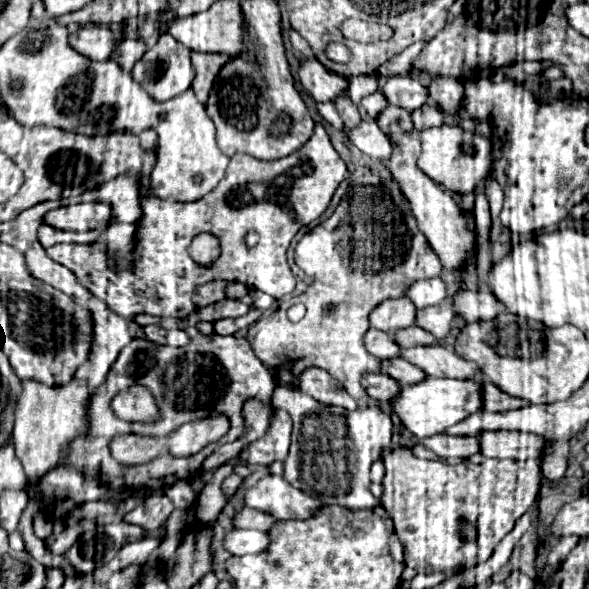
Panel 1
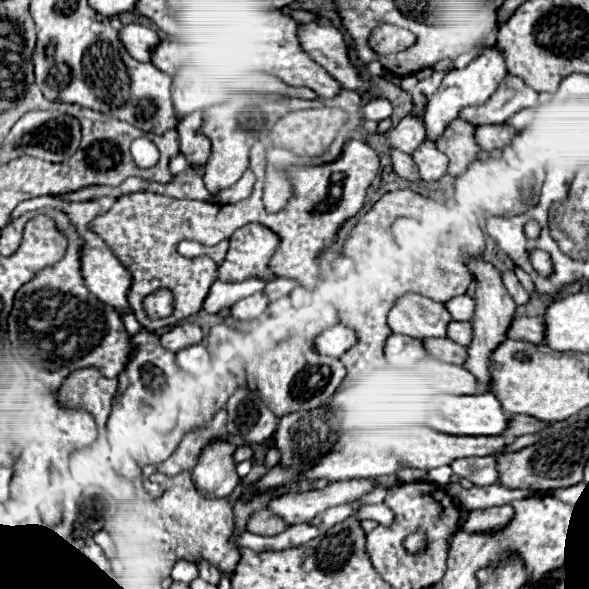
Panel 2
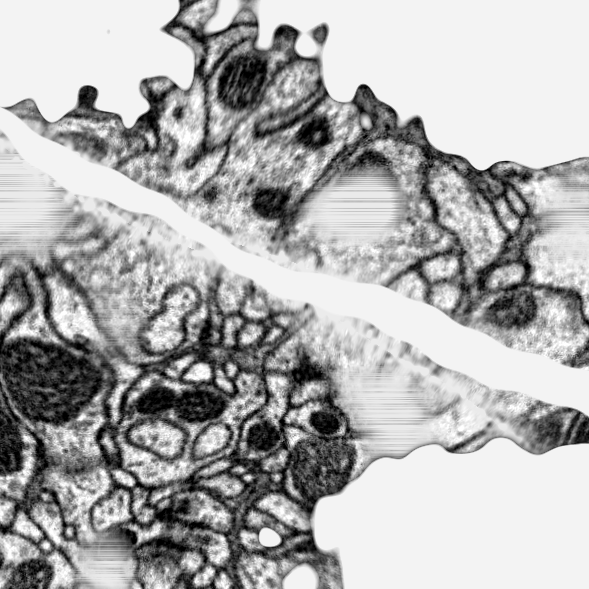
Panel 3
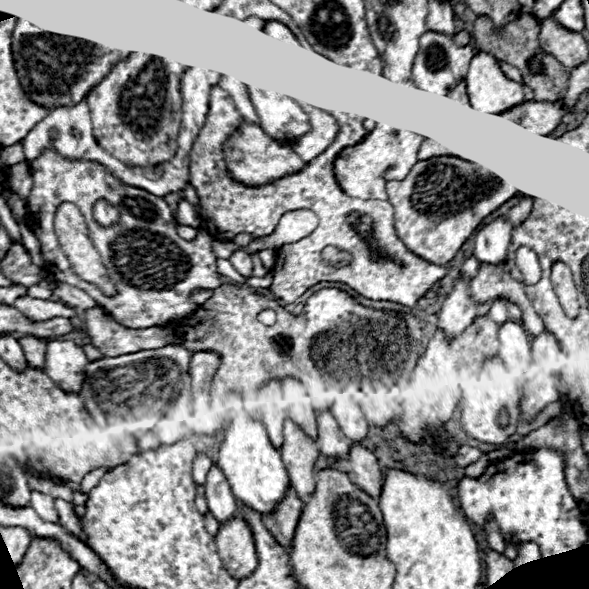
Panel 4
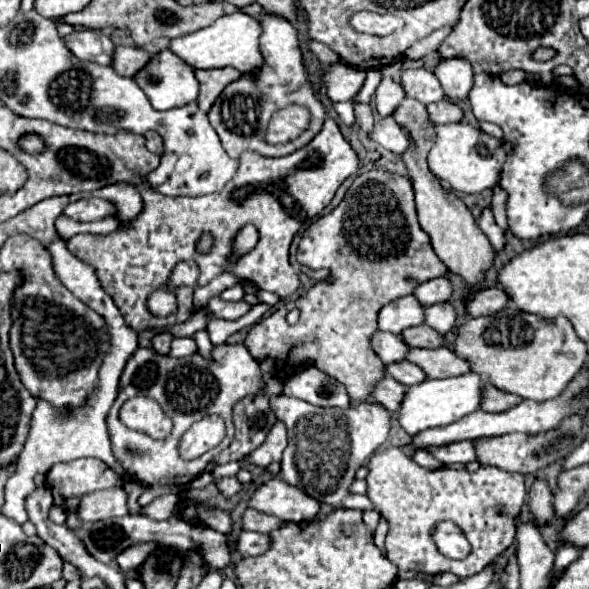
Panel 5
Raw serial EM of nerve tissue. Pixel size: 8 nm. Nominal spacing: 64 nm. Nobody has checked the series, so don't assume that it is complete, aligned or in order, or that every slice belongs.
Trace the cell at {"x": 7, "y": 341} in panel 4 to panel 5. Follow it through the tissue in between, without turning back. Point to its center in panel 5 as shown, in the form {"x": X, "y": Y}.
{"x": 250, "y": 544}

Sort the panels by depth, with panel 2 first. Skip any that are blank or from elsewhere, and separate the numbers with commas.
2, 3, 5, 1, 4

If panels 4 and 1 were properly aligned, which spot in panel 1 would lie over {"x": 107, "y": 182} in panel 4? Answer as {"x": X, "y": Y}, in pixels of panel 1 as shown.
{"x": 99, "y": 388}

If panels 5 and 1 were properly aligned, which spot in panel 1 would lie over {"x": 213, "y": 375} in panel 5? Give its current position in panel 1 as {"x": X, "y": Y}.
{"x": 220, "y": 366}

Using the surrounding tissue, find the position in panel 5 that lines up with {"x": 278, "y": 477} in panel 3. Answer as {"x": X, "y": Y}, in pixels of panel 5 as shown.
{"x": 281, "y": 464}

